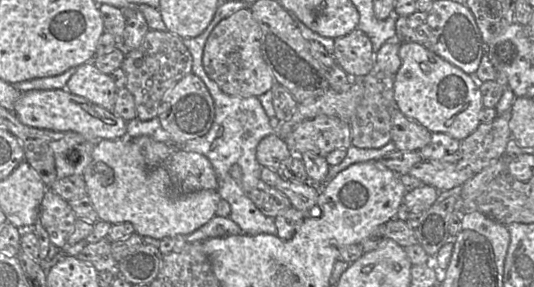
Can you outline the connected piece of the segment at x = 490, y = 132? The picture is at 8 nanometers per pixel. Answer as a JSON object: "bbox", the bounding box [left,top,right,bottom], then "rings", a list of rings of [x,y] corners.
{"bbox":[457,110,511,174],"rings":[[[508,110],[490,123],[481,123],[473,133],[463,139],[457,168],[470,169],[477,174],[492,161],[504,156],[511,138],[510,118],[511,110]]]}

